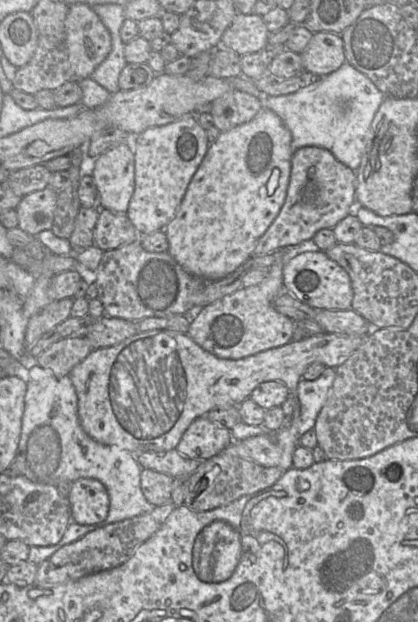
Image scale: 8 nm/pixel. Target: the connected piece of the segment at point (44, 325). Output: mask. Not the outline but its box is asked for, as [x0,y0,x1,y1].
[25,298,74,351]

